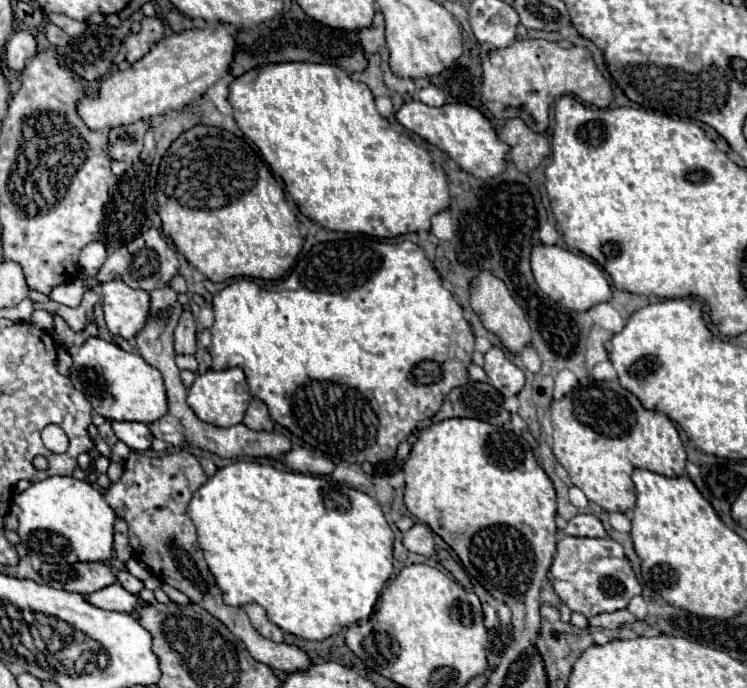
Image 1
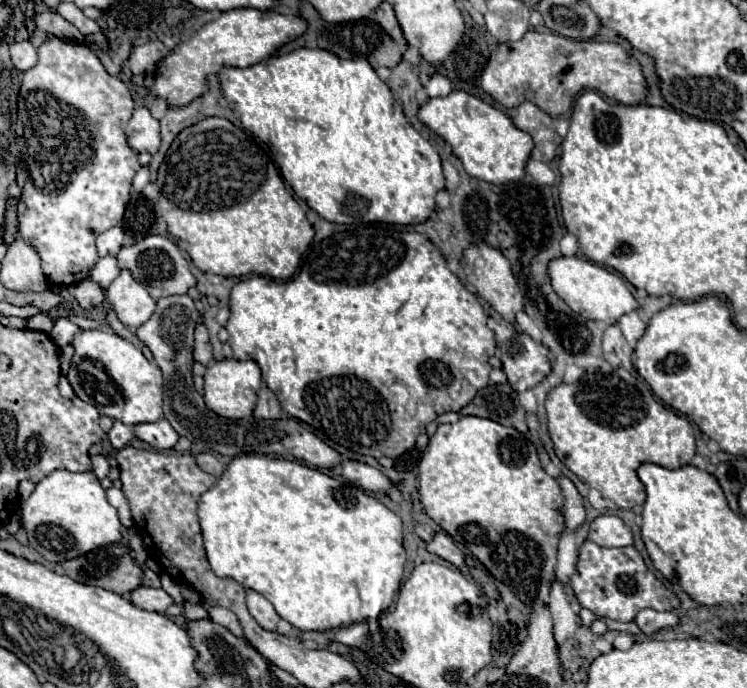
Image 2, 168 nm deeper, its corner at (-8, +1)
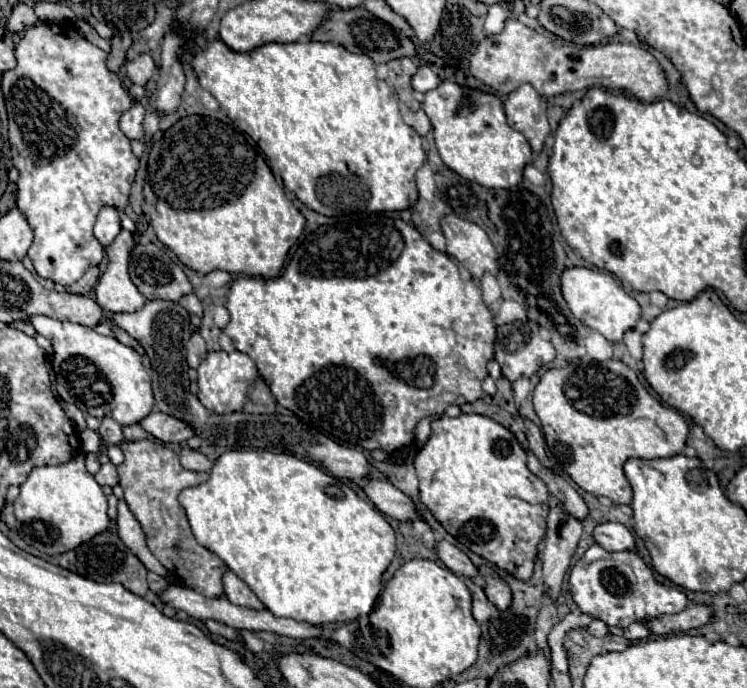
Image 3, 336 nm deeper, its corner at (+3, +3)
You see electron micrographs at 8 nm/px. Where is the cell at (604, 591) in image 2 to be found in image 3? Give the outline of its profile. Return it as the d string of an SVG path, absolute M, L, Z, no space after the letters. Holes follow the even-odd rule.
M592 544L570 570L570 594L584 614L620 628L632 622L644 622L652 616L676 614L688 606L686 594L680 588L656 582L652 570L636 552L608 552L598 544Z

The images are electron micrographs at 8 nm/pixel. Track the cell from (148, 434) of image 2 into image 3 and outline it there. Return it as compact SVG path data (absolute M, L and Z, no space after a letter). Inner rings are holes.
M152 412L144 420L138 422L148 434L152 434L156 440L164 444L184 444L190 436L194 436L192 428L184 424L182 420L176 420L162 412Z

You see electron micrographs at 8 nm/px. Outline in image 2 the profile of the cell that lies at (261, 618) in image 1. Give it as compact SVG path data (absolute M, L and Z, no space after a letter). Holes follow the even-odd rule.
M245 590L245 604L251 612L251 616L257 620L257 624L265 630L275 630L279 622L279 614L275 612L273 604L259 592L255 590Z

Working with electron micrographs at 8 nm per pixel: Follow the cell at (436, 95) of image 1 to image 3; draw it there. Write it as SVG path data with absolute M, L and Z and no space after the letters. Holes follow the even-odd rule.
M420 66L418 72L412 78L412 88L418 92L428 92L434 90L440 84L440 78L428 68L428 66Z

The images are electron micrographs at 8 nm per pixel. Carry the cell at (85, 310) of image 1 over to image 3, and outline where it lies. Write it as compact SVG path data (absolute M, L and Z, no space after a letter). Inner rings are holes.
M90 268L76 284L72 284L72 286L56 286L56 290L58 292L72 292L72 294L90 294L96 280L98 280L98 276L100 276L100 270Z

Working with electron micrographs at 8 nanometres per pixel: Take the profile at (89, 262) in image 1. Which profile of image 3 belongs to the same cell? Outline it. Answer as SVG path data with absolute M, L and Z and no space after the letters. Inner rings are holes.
M102 208L98 214L98 220L94 224L94 236L96 240L106 248L114 242L114 238L120 234L120 214L116 208Z

